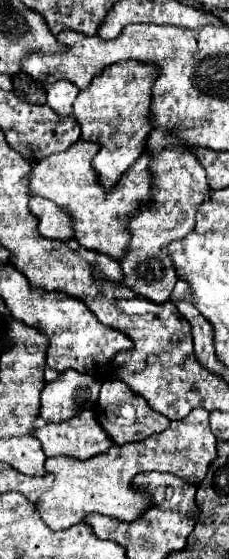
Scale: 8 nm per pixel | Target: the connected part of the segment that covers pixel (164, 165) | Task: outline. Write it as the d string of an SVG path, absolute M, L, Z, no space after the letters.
M162 127L160 131L154 129L150 133L144 153L150 157L148 171L152 171L154 177L150 185L152 191L146 205L142 205L126 221L126 229L130 231L130 243L124 259L120 259L120 267L124 273L122 285L130 287L136 295L154 303L166 303L174 289L172 279L174 283L178 281L174 265L168 259L168 255L162 251L162 247L192 231L196 209L200 203L204 203L204 199L208 199L208 191L210 191L204 169L200 169L196 159L192 159L192 155L188 155L184 147L186 143L180 141L172 129Z

